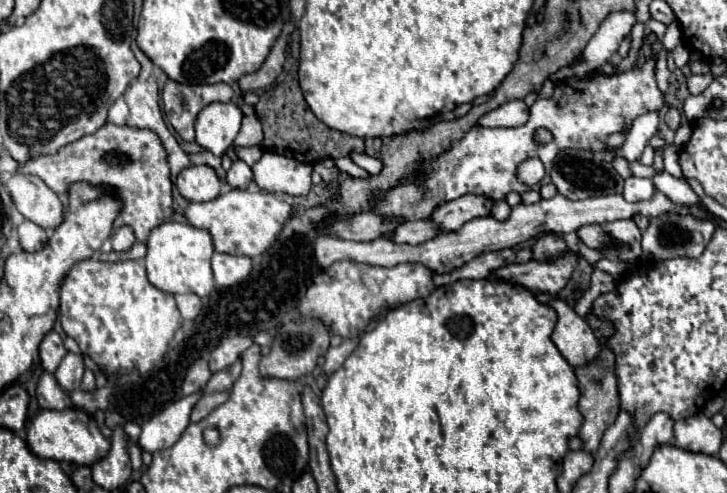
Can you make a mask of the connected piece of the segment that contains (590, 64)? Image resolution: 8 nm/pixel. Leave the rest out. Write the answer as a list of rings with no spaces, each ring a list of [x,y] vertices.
[[[613,12],[603,22],[597,34],[589,40],[585,46],[579,62],[561,68],[557,74],[552,74],[551,81],[563,80],[563,78],[583,78],[583,74],[593,74],[599,70],[603,62],[607,62],[619,48],[621,40],[631,32],[631,26],[635,24],[635,14],[631,12]]]

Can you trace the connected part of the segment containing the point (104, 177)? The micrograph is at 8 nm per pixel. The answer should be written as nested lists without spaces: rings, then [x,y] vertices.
[[[107,122],[95,134],[63,146],[57,154],[29,160],[21,172],[39,176],[61,198],[67,198],[69,186],[75,182],[87,182],[115,192],[123,208],[113,222],[113,230],[127,224],[141,242],[147,240],[149,230],[163,224],[173,214],[173,182],[167,166],[167,152],[163,142],[159,142],[159,136],[151,130],[139,130],[127,124],[115,126]]]

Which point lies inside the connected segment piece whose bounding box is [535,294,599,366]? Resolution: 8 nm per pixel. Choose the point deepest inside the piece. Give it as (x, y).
(572, 335)

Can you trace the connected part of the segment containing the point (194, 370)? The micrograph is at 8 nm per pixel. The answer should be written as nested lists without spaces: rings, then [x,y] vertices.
[[[197,360],[185,374],[183,394],[189,396],[189,394],[195,394],[195,392],[203,390],[205,384],[209,382],[209,378],[211,378],[211,370],[207,368],[207,362],[205,360]]]

